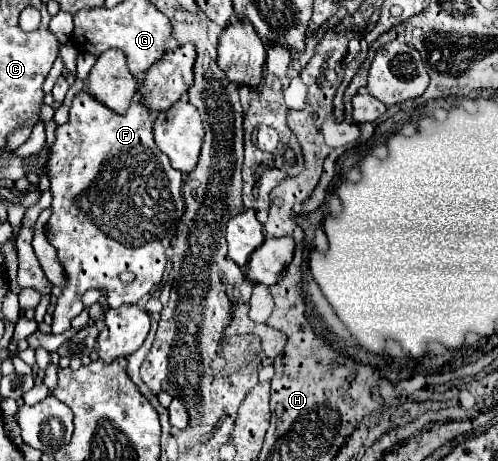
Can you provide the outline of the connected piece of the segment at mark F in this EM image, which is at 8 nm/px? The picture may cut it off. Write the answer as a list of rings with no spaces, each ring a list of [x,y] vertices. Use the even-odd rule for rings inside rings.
[[[82,90],[72,100],[68,122],[56,130],[56,142],[48,160],[52,214],[46,222],[46,238],[58,252],[60,264],[66,272],[66,286],[56,302],[52,324],[54,334],[70,328],[70,320],[80,314],[80,298],[86,290],[104,288],[108,292],[110,308],[120,308],[136,304],[162,280],[166,266],[164,250],[176,234],[184,202],[180,200],[182,174],[170,166],[166,154],[156,146],[152,134],[154,120],[154,110],[140,100],[132,102],[126,114],[119,115],[98,102],[90,92]],[[122,272],[132,272],[134,280],[122,282]]]

